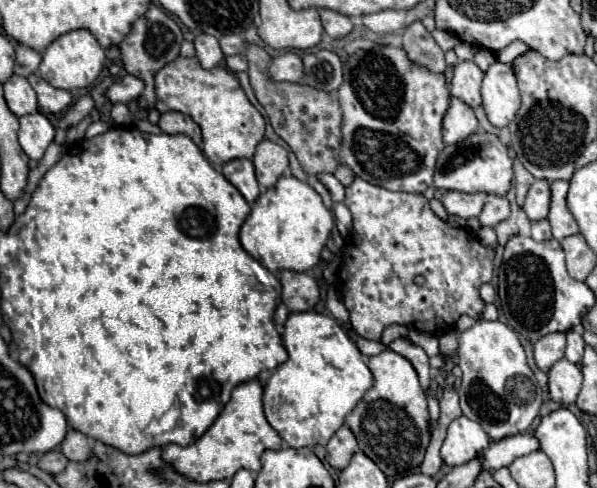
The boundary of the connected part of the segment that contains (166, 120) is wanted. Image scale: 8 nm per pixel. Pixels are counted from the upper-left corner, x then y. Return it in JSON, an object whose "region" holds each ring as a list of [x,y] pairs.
{"region":[[[165,112],[159,118],[159,128],[163,132],[167,132],[167,134],[185,134],[197,146],[201,146],[201,128],[187,114],[181,114],[181,112]]]}

